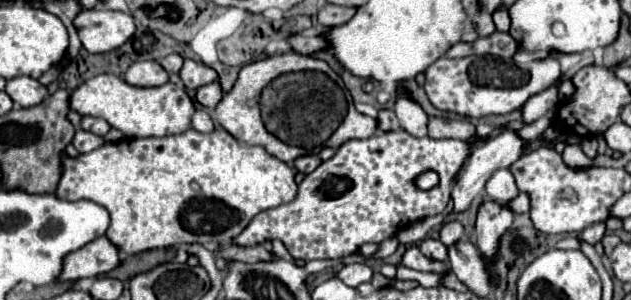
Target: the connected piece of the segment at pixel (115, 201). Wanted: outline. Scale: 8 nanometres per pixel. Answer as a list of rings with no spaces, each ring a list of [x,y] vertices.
[[[187,129],[185,133],[161,139],[125,139],[119,143],[105,143],[91,153],[79,155],[77,159],[65,155],[57,197],[67,201],[89,199],[103,205],[111,215],[107,237],[119,247],[121,253],[133,255],[183,243],[229,243],[257,213],[293,201],[293,197],[297,197],[297,183],[293,167],[257,145],[239,143],[223,129],[215,129],[211,133]]]

